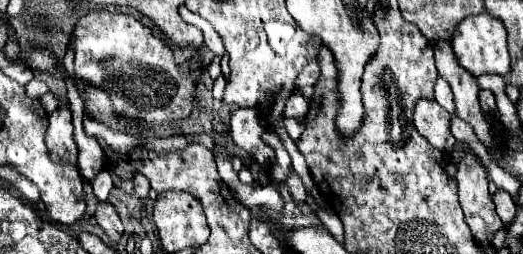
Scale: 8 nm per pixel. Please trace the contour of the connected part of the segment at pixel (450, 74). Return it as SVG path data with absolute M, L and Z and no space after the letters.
M446 39L436 41L434 53L436 53L438 75L444 77L452 87L456 115L474 127L474 133L482 145L486 145L488 149L494 149L494 151L502 151L502 143L492 133L492 127L484 119L484 113L480 109L480 101L478 101L480 87L476 83L476 77L470 75L464 67L460 67L456 63L454 51L450 51L450 41L446 41Z

